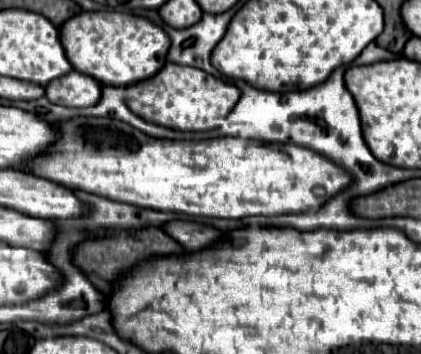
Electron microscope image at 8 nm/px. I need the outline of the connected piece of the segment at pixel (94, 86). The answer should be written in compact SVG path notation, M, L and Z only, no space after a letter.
M69 71L45 87L45 97L65 107L91 107L101 99L101 83L85 73Z

